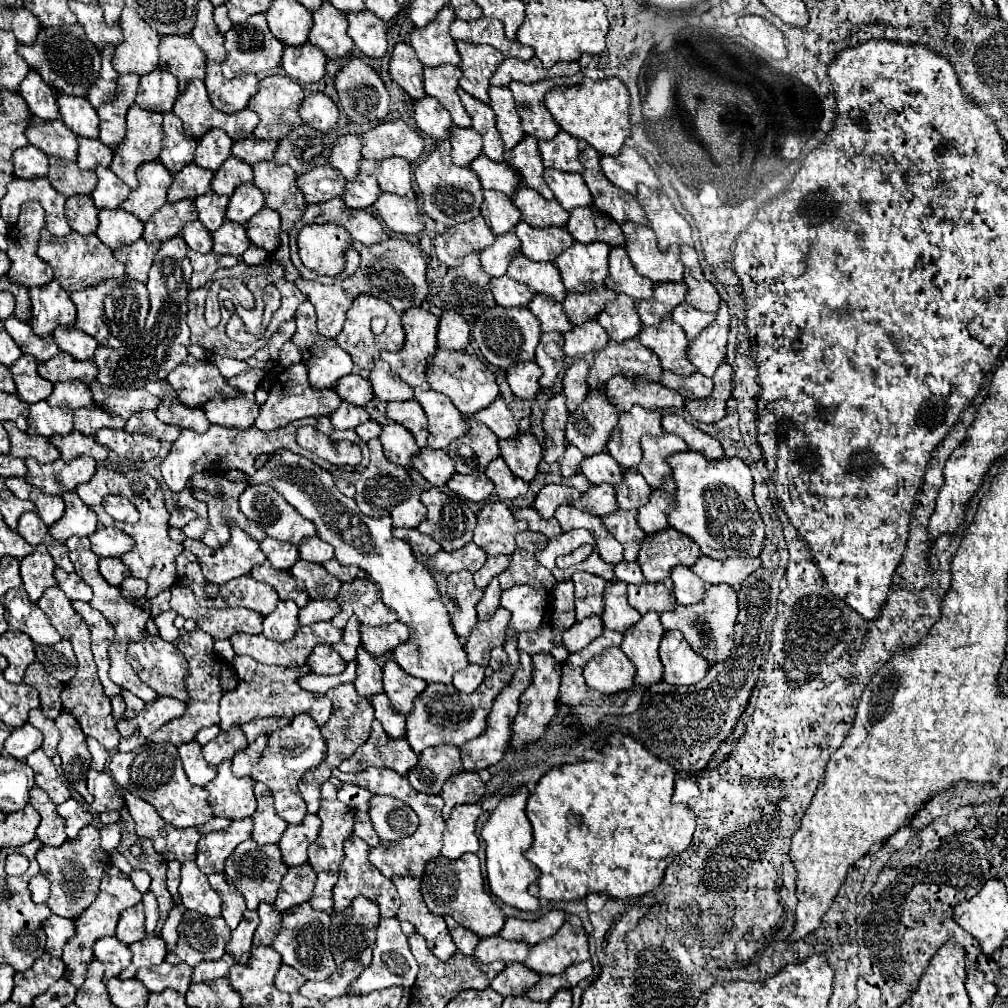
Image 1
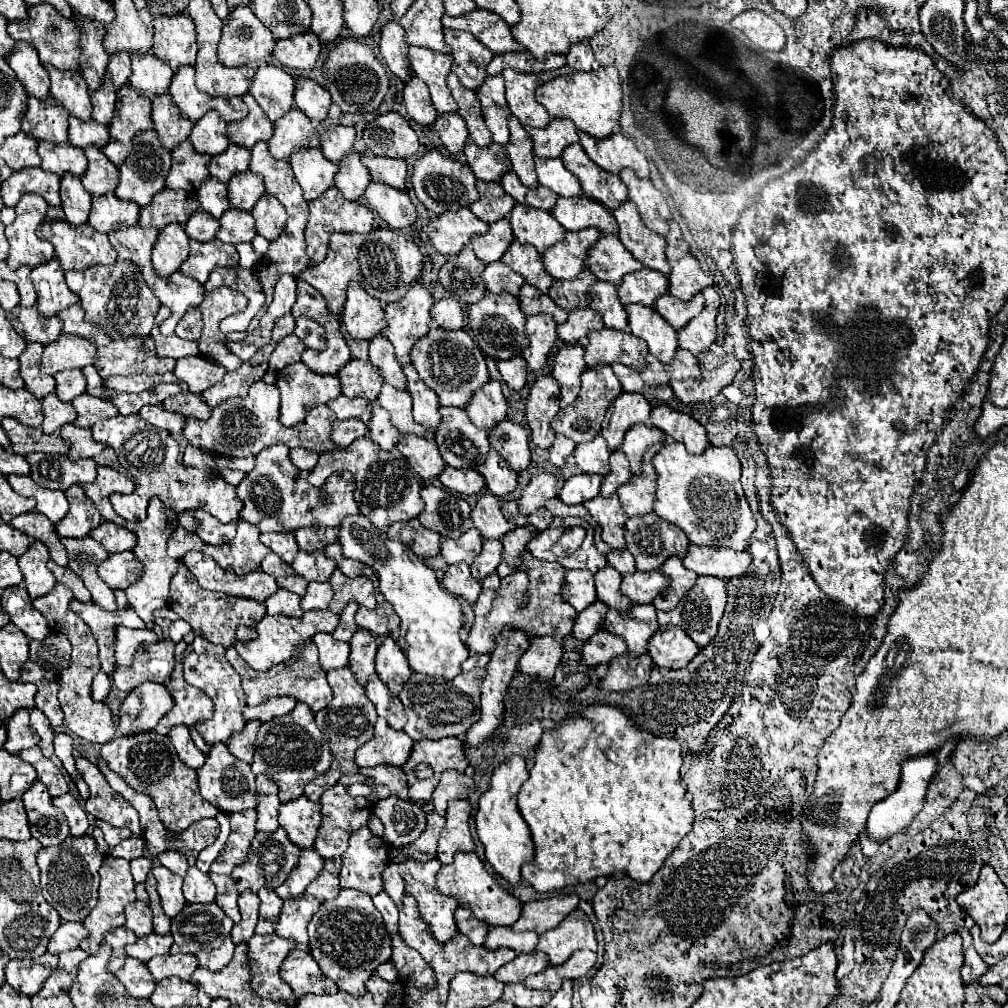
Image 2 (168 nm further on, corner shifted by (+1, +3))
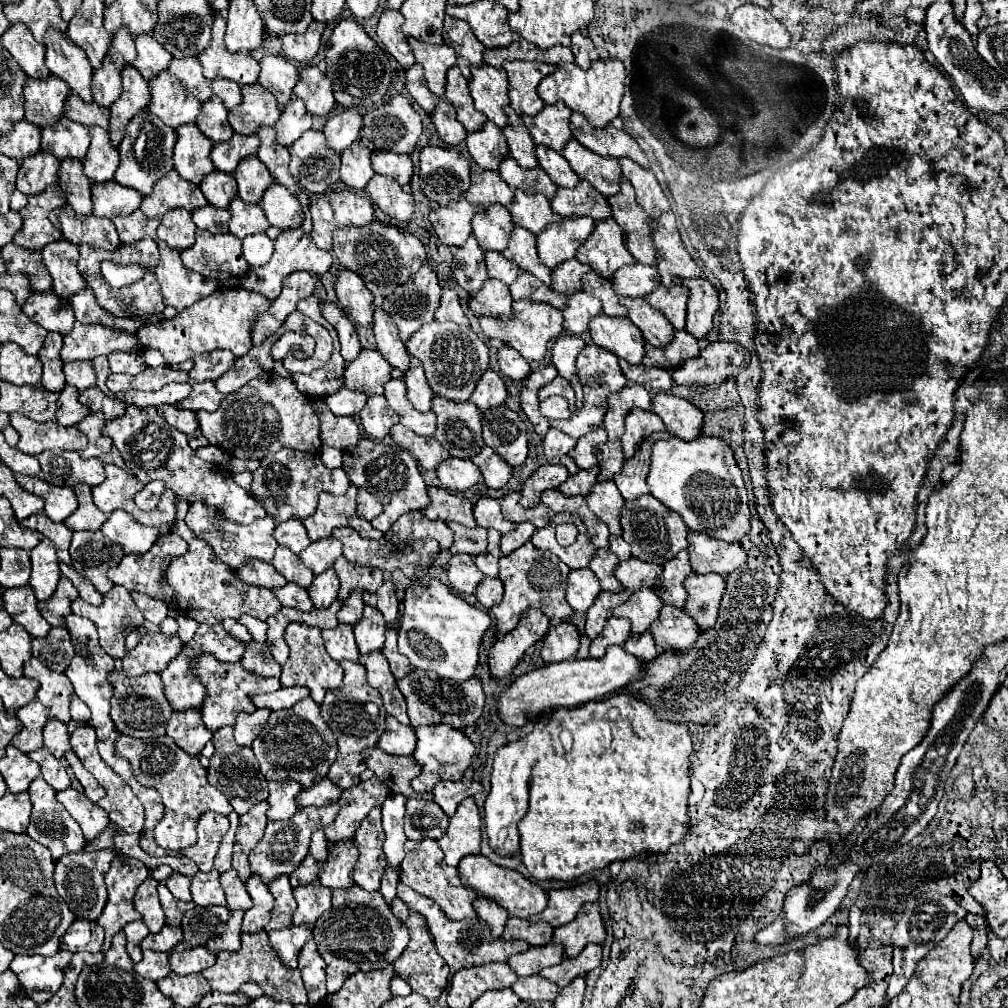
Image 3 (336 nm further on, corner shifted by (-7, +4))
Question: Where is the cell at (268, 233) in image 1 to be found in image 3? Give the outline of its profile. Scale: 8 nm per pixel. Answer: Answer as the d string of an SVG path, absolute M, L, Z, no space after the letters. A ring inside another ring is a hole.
M273 183L263 199L261 199L261 207L269 219L271 225L281 227L281 229L291 229L291 227L299 227L303 223L303 209L299 199L283 185Z

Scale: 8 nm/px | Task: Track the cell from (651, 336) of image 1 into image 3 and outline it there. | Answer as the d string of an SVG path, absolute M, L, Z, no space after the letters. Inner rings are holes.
M621 297L621 303L627 307L627 317L635 323L635 327L643 333L645 341L653 347L663 347L663 343L671 341L673 327L655 311L643 297Z

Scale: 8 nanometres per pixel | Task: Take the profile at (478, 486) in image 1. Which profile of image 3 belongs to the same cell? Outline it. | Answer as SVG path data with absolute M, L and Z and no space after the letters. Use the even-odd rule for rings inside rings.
M449 457L437 465L435 473L445 489L451 489L457 493L467 491L481 481L479 467L475 467L475 463L469 459Z

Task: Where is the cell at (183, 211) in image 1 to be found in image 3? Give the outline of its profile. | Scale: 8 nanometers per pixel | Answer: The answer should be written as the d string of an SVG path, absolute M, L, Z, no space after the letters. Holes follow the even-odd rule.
M173 169L155 183L151 195L143 197L139 209L151 219L161 219L171 209L181 207L187 211L195 211L203 205L207 205L207 199L201 193L199 185L181 179L179 173Z

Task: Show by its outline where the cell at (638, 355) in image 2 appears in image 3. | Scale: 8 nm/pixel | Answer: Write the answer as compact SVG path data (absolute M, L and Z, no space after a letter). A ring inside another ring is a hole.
M601 313L591 319L589 333L595 345L613 351L627 363L641 363L645 355L643 335L629 317L609 317Z

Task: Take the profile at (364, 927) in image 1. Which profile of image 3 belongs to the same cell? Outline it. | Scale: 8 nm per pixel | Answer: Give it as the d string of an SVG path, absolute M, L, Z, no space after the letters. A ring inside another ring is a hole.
M353 885L333 891L333 907L317 919L313 939L327 963L327 991L335 993L349 975L381 969L397 961L409 945L409 929L391 913L379 891L369 893Z

